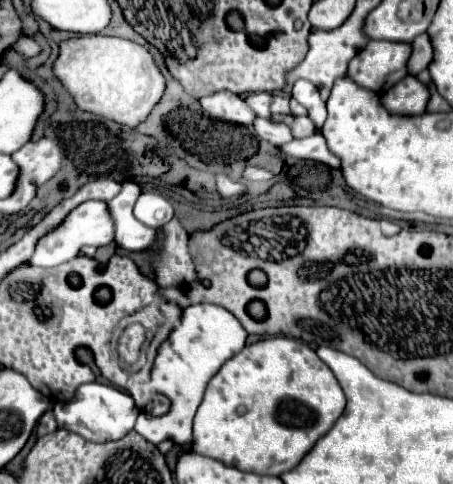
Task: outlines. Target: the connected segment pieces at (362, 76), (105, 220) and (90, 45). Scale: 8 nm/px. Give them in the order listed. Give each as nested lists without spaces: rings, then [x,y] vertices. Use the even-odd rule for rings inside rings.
[[[370,40],[350,62],[348,76],[360,86],[382,94],[408,76],[410,48],[408,42]]]
[[[88,200],[82,206],[74,208],[70,216],[66,216],[66,222],[62,222],[62,226],[58,226],[58,230],[50,232],[48,236],[44,236],[38,246],[34,256],[30,258],[30,264],[34,266],[42,266],[42,268],[50,268],[50,266],[58,266],[64,264],[72,258],[78,256],[82,246],[106,246],[114,240],[114,220],[110,216],[110,210],[106,206],[106,202],[102,200]]]
[[[102,34],[64,40],[60,44],[60,56],[54,62],[54,72],[64,88],[74,96],[80,110],[130,128],[136,128],[148,118],[166,90],[166,78],[146,46]]]

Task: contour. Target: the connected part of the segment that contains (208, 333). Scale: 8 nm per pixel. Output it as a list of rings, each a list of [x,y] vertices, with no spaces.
[[[194,304],[184,308],[176,330],[166,342],[162,342],[152,368],[152,382],[158,392],[172,400],[172,408],[164,416],[154,417],[140,412],[134,430],[142,434],[148,442],[160,444],[162,440],[172,440],[178,446],[192,444],[192,420],[202,402],[206,384],[220,370],[220,366],[238,354],[246,344],[246,330],[242,324],[222,306],[216,304]]]

